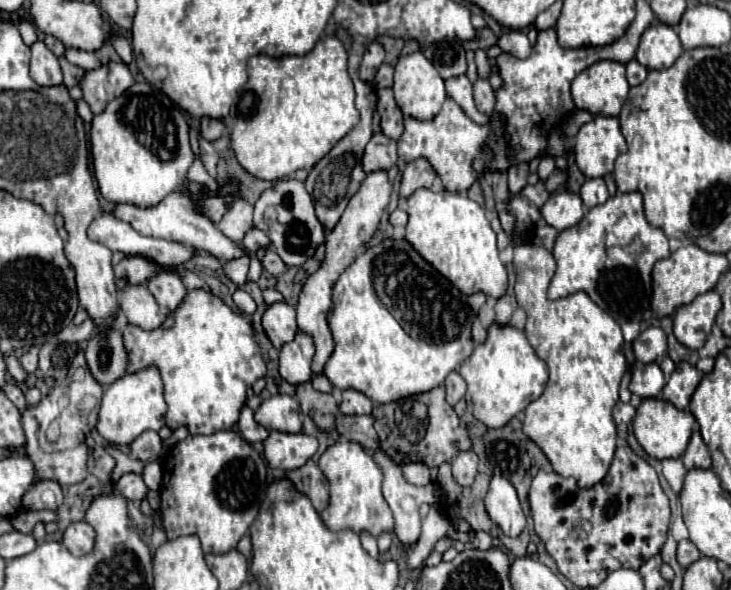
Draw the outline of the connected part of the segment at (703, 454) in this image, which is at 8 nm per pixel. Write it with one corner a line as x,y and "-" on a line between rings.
698,429
692,433
692,439
690,439
688,449
686,449
686,453
682,455
682,459
684,459
686,469
710,469
710,467
712,467
708,449
706,449
706,445
704,445

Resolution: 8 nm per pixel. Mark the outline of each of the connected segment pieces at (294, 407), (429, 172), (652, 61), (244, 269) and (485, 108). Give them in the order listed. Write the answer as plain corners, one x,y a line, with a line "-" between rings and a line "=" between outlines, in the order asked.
274,395
264,399
254,411
254,419
268,431
298,433
302,429
298,401
290,395
=
416,159
408,163
408,167
402,173
402,181
400,181
400,199
410,197
420,187
430,189
434,179
436,179
436,171
430,167
426,159
=
658,23
650,25
640,39
636,61
646,69
668,69
682,53
682,45
674,27
=
240,257
240,259
224,263
224,271
236,285
244,285
246,283
246,275
248,275
248,263
250,263
248,257
=
480,77
474,83
474,101
476,101
476,107
480,113
492,115
492,111
494,111
494,89
492,89
488,79

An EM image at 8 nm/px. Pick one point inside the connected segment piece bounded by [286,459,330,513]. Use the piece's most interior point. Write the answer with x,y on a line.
308,479

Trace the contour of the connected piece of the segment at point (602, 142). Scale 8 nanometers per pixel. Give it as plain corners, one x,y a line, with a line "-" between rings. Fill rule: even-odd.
594,117
576,135
574,157
584,177
604,177
614,169
614,161
626,151
616,117

